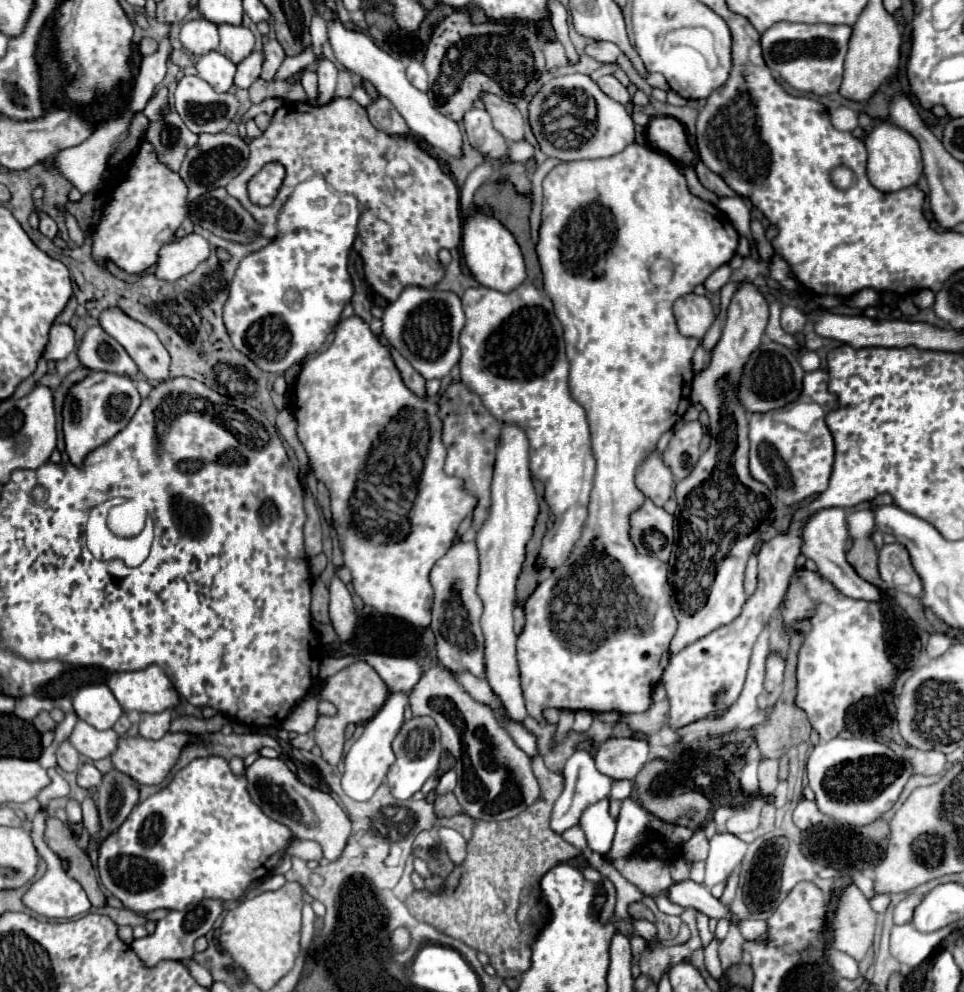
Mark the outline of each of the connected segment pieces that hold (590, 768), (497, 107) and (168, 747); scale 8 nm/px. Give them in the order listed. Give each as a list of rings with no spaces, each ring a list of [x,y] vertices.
[[[586,750],[574,752],[568,758],[568,762],[564,766],[564,778],[566,778],[566,788],[560,794],[560,798],[556,800],[554,810],[552,810],[552,820],[550,820],[552,830],[558,834],[562,834],[566,828],[578,824],[578,816],[582,816],[582,808],[588,808],[590,804],[596,804],[598,800],[604,800],[606,796],[610,796],[610,784],[612,784],[612,780],[596,768],[592,754]]]
[[[484,94],[482,102],[486,104],[488,114],[492,116],[494,128],[506,140],[510,140],[510,142],[522,142],[524,140],[524,118],[514,104],[504,102],[492,94]]]
[[[170,732],[164,738],[160,738],[160,740],[146,740],[142,736],[120,738],[116,754],[112,754],[112,766],[114,766],[114,770],[130,776],[138,786],[156,786],[174,768],[174,764],[180,758],[180,752],[186,746],[198,744],[198,742],[200,740],[196,736],[190,736],[190,734],[170,734]]]

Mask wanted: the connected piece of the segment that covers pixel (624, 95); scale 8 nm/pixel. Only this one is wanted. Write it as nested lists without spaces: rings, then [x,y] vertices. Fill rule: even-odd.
[[[602,76],[598,80],[598,86],[602,88],[602,92],[606,92],[606,96],[610,96],[612,100],[618,100],[622,106],[632,102],[632,96],[626,90],[626,86],[622,86],[614,76]]]

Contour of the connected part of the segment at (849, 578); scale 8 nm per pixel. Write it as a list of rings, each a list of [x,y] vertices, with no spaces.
[[[830,508],[830,510],[822,510],[818,514],[814,514],[806,528],[804,528],[804,544],[802,544],[802,554],[810,560],[814,560],[818,572],[828,578],[842,594],[850,596],[850,598],[862,598],[862,600],[870,600],[870,602],[880,602],[882,600],[882,592],[878,592],[878,588],[874,588],[874,584],[866,584],[866,580],[862,580],[862,576],[858,576],[858,572],[854,572],[854,568],[850,568],[850,564],[846,564],[846,542],[848,542],[848,522],[846,522],[846,512],[842,508]]]

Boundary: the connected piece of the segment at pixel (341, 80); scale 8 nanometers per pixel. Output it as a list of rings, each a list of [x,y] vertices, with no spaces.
[[[341,69],[338,74],[337,87],[334,97],[350,96],[354,90],[353,82],[350,81],[350,76],[345,69]]]

